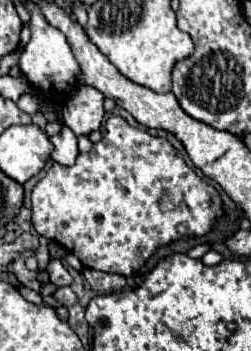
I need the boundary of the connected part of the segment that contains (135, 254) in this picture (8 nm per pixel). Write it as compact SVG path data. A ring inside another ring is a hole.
M109 115L101 127L101 133L103 139L95 143L89 153L79 153L75 165L65 167L53 163L47 175L33 187L31 223L41 237L61 243L89 269L131 275L143 267L159 247L181 237L207 235L217 219L223 217L219 191L203 181L167 139L153 137L143 129L135 129L119 115ZM163 197L171 199L173 211L161 211L159 201Z

